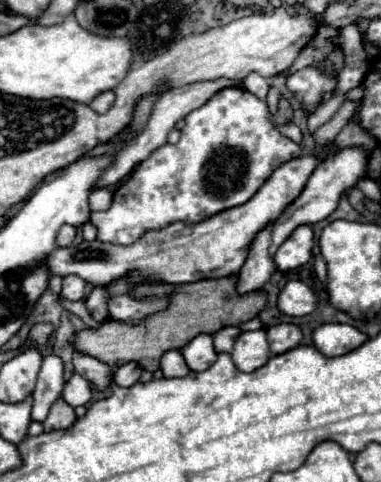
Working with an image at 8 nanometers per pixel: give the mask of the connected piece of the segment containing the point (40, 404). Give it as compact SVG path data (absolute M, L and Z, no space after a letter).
M46 355L38 373L38 383L32 393L32 421L44 421L52 403L64 389L62 361L56 355Z

